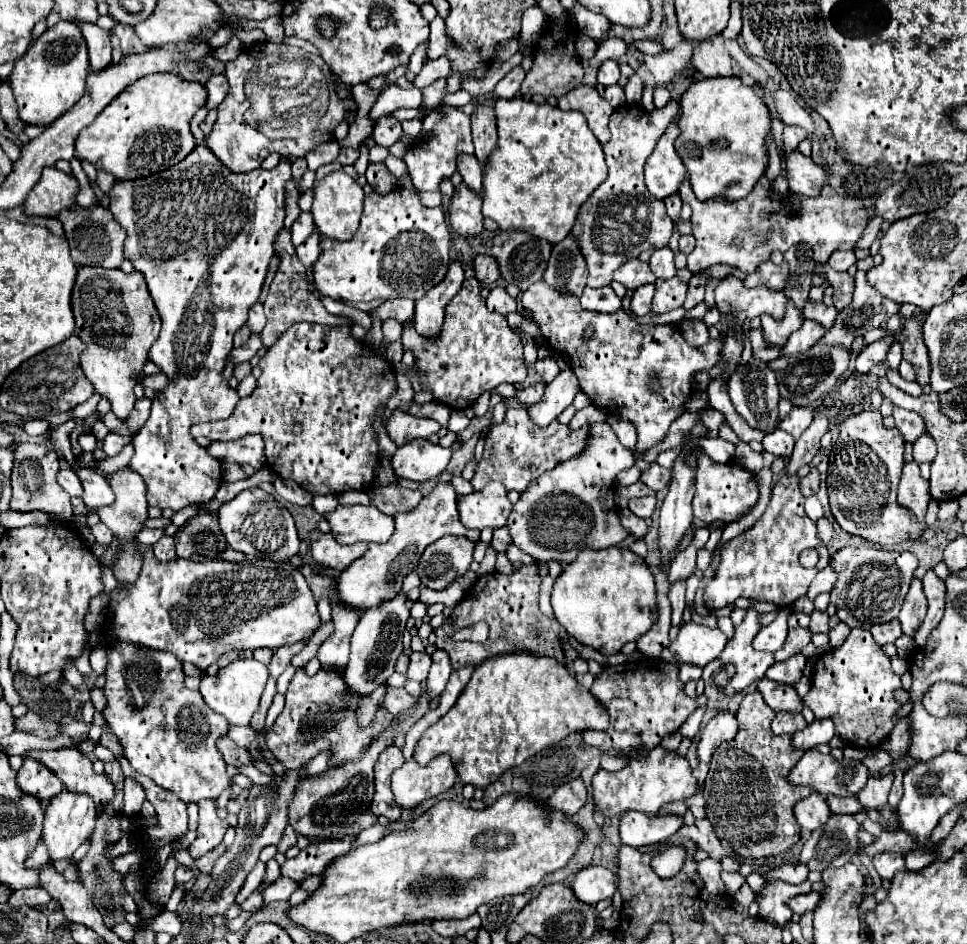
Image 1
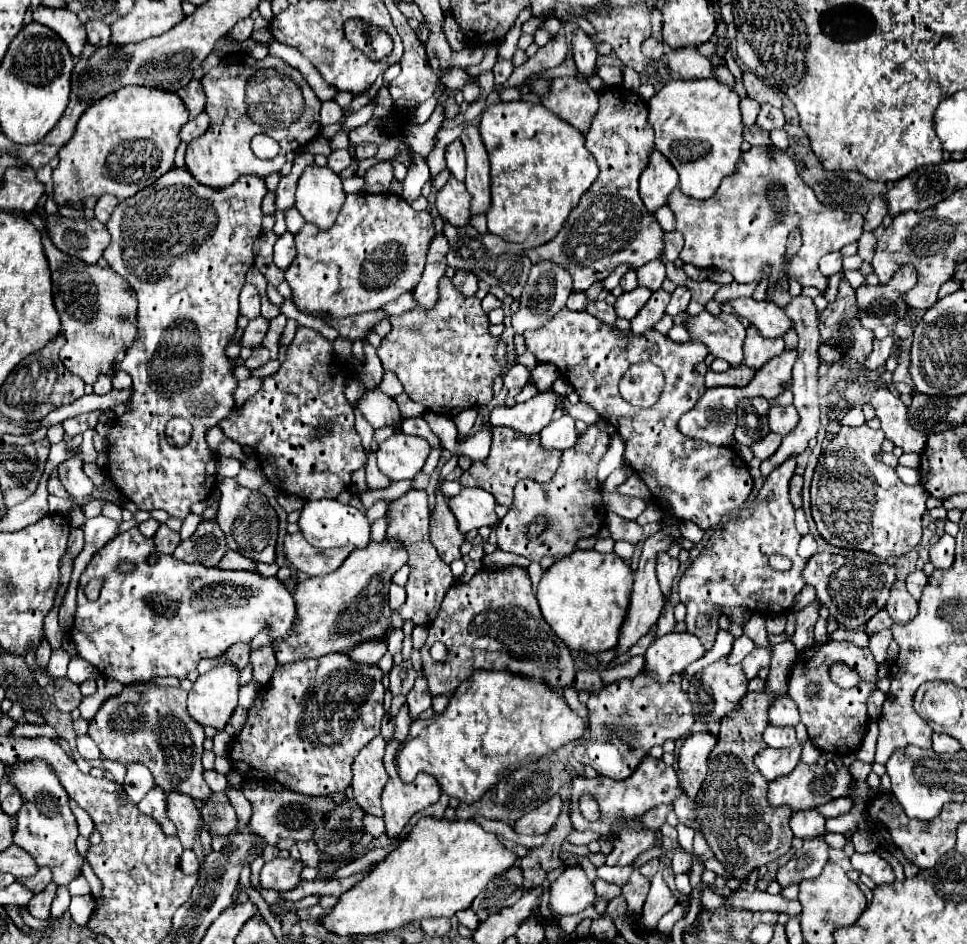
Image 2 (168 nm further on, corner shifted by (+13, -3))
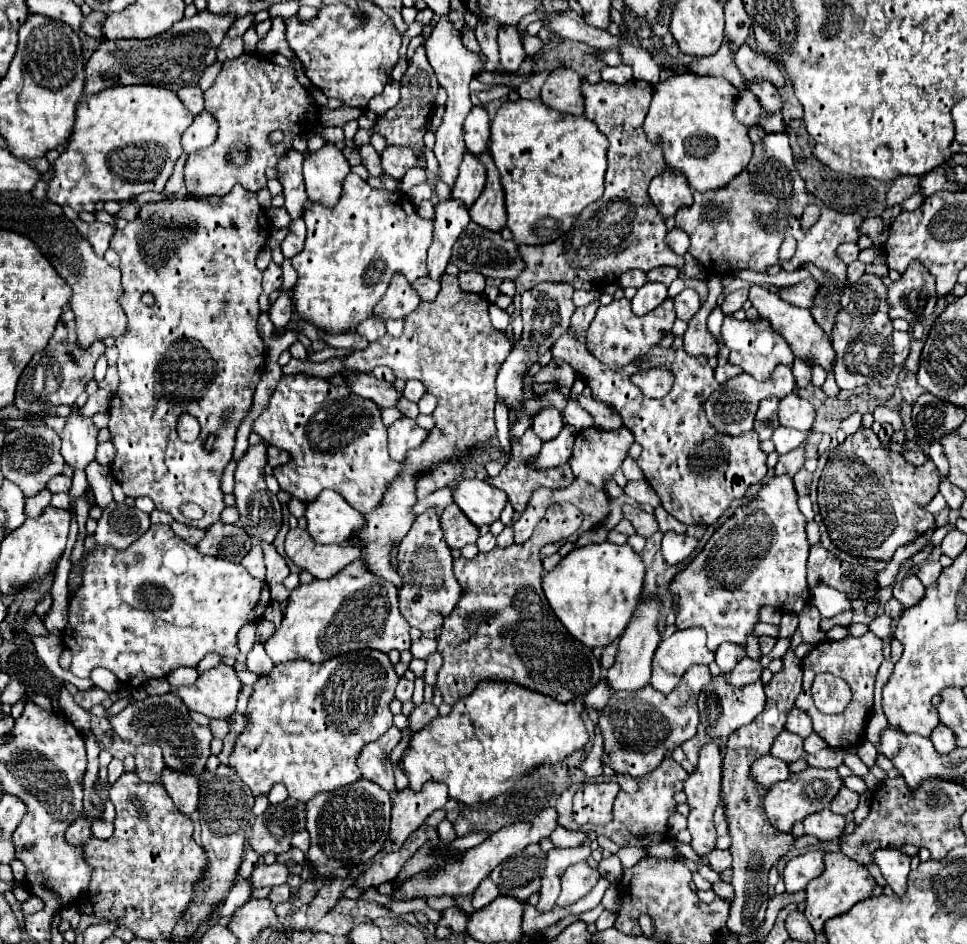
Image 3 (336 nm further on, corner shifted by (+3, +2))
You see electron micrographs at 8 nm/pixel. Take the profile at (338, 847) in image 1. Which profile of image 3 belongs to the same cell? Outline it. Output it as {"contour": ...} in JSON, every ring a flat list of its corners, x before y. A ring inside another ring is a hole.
{"contour":[[261,864,249,876,253,888,263,888,263,886,273,888,273,886,281,886,281,884,287,882,287,878,289,878,289,870,287,870,285,864,271,864,271,866]]}

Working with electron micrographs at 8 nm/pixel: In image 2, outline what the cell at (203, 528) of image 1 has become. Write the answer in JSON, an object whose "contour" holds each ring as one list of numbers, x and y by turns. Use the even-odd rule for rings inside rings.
{"contour":[[209,519,197,525,193,537,177,545,173,557,185,563,201,563,205,567,217,567,217,563,225,553,227,553,225,535,221,535,217,521]]}

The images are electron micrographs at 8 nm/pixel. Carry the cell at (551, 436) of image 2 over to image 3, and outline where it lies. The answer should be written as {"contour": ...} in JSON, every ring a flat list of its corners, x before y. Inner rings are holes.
{"contour":[[565,426,557,438,543,444,541,452,535,458,531,458,527,466,533,470,551,470,551,468,567,464,573,452,575,432,577,430,573,426]]}

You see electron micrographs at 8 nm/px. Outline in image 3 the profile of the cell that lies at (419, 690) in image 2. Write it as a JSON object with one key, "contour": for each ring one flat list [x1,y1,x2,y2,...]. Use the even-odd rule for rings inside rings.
{"contour":[[419,704,419,706,415,706,413,714,409,716,409,726,407,726,411,736,415,732,419,732,421,728,425,728,427,724,431,724,437,716,439,716,439,712,437,712,435,704]]}

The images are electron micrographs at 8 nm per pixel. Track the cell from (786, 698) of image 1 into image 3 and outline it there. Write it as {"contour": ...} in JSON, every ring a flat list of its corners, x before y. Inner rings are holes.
{"contour":[[793,708,787,716,787,724,785,724,785,730,787,732,793,732,801,738,807,738,811,732,813,732,813,726,811,726,811,718,805,714,805,712,799,712,799,708]]}

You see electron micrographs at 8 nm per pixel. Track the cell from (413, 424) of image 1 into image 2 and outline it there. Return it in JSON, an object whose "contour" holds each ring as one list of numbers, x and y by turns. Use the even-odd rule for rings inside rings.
{"contour":[[379,389,367,391,359,399,359,411,371,423,373,429,381,429,381,427,391,425,397,431,401,427,401,423,403,423,403,417,399,413,399,405,395,403,395,399,385,395]]}

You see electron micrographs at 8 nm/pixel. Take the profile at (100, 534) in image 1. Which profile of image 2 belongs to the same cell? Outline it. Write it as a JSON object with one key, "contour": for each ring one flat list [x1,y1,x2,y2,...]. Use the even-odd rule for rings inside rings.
{"contour":[[99,515,95,519,87,519,83,525,85,547,79,553,79,559,85,557,85,563,87,563,93,553,97,553,107,541,111,541,117,535,117,527,119,527,119,523,103,517,103,515]]}

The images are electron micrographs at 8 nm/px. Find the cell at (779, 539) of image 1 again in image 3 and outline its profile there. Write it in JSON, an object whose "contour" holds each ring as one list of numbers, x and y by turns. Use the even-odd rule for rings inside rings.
{"contour":[[787,476,767,480,751,504,739,506,709,538,703,550,671,580,669,592,679,596,677,630,703,628,711,652,723,642,747,646,747,638,753,634,763,606,799,614,809,604,811,592,805,578,807,554,805,516,797,508,793,480]]}

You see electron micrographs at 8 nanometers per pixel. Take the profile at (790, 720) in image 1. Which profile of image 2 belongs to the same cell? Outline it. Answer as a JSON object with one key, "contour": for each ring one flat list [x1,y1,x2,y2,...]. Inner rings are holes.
{"contour":[[769,725,763,733,763,739,773,749,785,749,795,743,795,729,793,727,775,727]]}

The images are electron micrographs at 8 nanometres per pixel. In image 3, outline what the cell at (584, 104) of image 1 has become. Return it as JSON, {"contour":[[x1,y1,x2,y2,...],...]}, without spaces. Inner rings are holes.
{"contour":[[565,66,555,68,541,88,541,100,557,112,583,114,583,94,577,72]]}

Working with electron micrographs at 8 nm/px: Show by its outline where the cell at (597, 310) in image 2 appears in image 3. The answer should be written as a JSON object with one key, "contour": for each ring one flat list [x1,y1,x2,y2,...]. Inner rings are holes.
{"contour":[[627,298,614,299,609,306,601,306,597,310,587,330,587,348,597,360,607,364,611,370,621,370,629,364,635,364,641,356,647,354,651,346,659,344,661,338,671,332,673,322,675,322,675,310,671,298,667,298,655,312,649,312,645,316,635,316,631,312]]}

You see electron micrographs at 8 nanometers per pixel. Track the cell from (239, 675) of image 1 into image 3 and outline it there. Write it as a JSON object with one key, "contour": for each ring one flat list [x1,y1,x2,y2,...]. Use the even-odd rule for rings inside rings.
{"contour":[[215,666,199,674,193,686,175,690,175,696,183,700,189,710,201,712,209,718,231,718,237,704,241,682,233,666]]}

